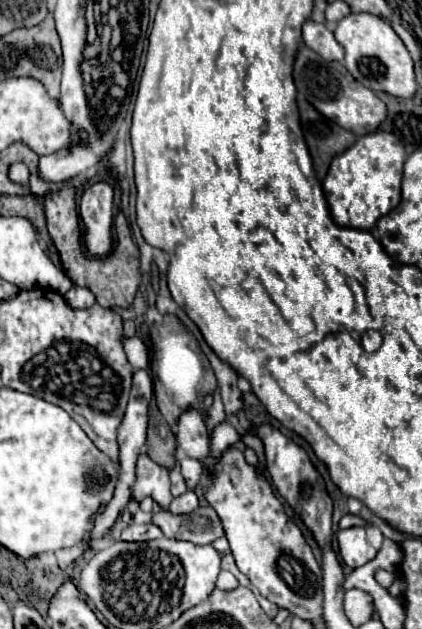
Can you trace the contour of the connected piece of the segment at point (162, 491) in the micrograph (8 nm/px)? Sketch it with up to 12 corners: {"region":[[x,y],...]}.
{"region":[[147,454],[137,460],[133,498],[151,496],[161,508],[173,500],[169,470]]}

